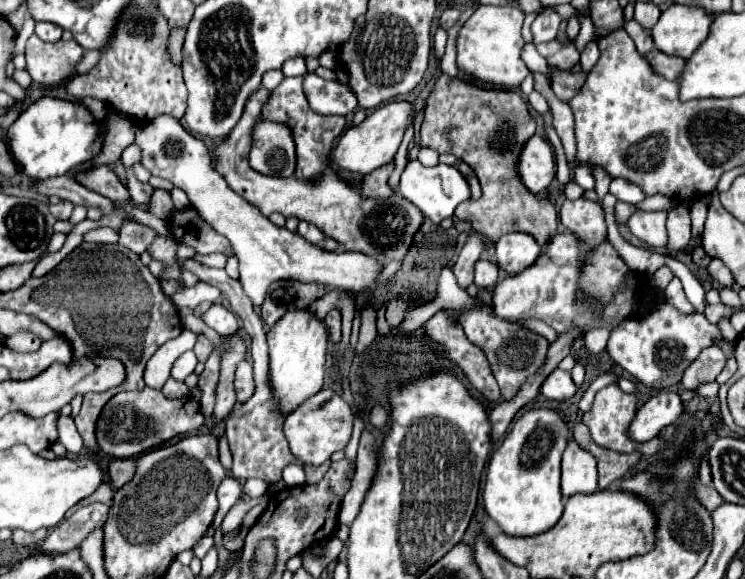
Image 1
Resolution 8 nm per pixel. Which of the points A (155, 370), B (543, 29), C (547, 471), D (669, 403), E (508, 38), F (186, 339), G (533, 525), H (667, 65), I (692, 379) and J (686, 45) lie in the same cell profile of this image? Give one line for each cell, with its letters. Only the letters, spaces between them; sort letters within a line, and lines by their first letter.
A F
B
C G
D
E
H
I
J

